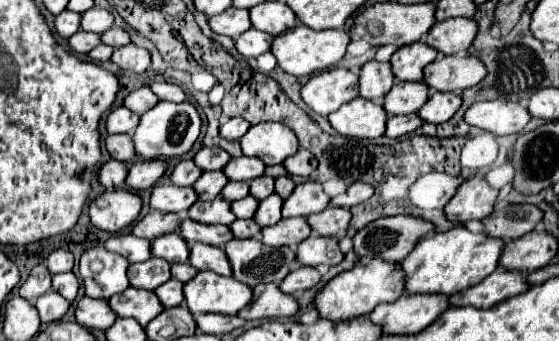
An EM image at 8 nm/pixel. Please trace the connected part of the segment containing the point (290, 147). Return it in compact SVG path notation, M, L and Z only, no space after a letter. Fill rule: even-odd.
M267 121L253 125L241 137L241 149L243 155L259 157L265 165L275 165L297 153L299 139L283 123Z

